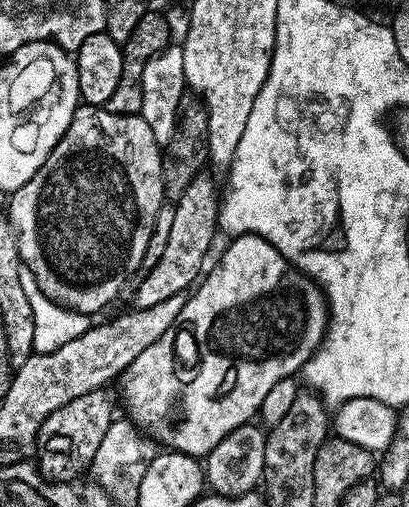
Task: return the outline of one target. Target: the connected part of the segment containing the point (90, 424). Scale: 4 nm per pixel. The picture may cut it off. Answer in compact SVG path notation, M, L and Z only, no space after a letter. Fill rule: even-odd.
M105 388L88 391L88 395L80 395L72 399L72 403L64 403L44 423L38 432L36 442L36 465L47 478L59 483L70 483L82 468L89 466L96 455L96 447L100 447L100 439L104 439L104 431L116 419L114 401L106 394Z

